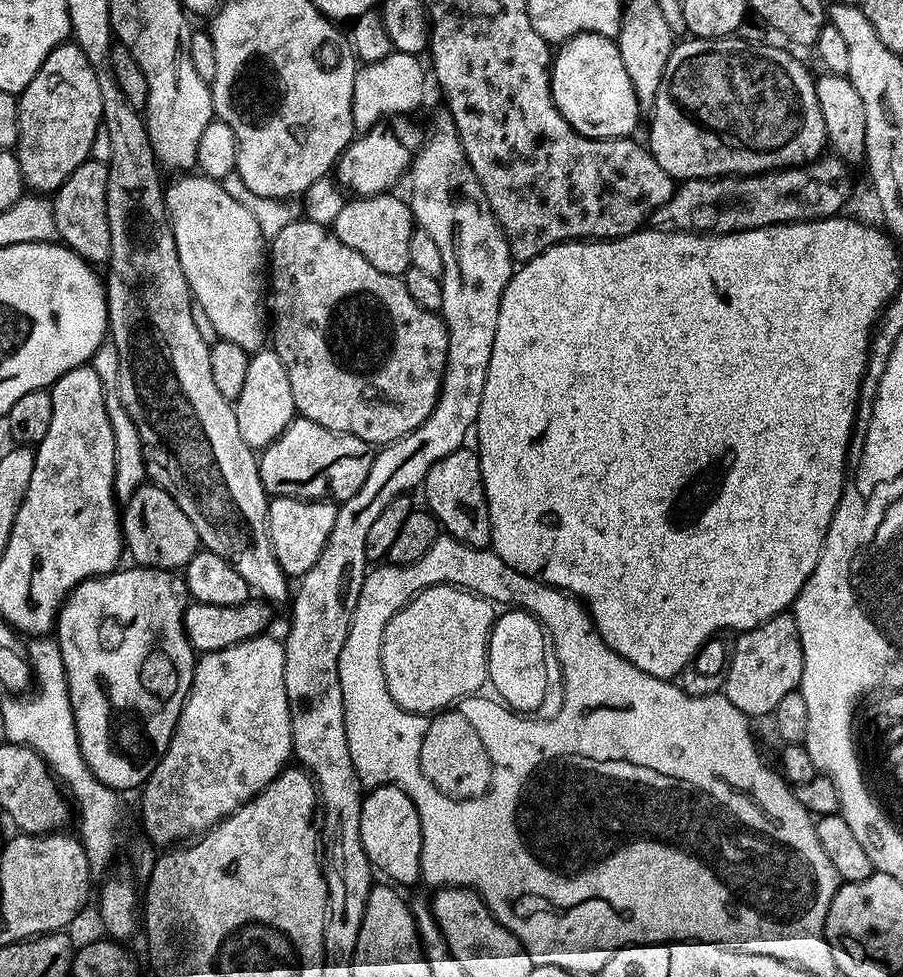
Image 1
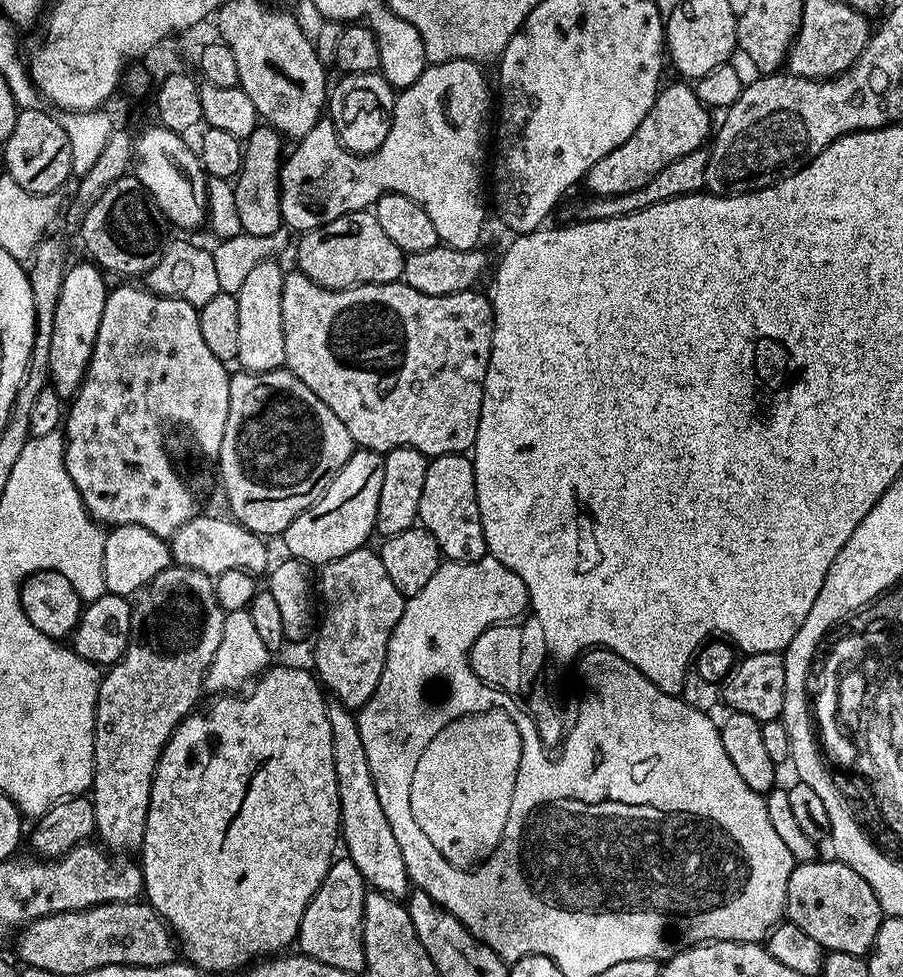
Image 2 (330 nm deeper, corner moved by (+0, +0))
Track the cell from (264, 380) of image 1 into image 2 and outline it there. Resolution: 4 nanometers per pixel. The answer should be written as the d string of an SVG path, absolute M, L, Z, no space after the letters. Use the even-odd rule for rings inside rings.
M275 259L263 260L250 270L246 282L242 282L242 290L235 293L238 302L238 354L236 360L239 367L245 372L269 372L275 368L285 367L284 355L286 342L282 330L282 282L286 275L285 269L276 265Z

